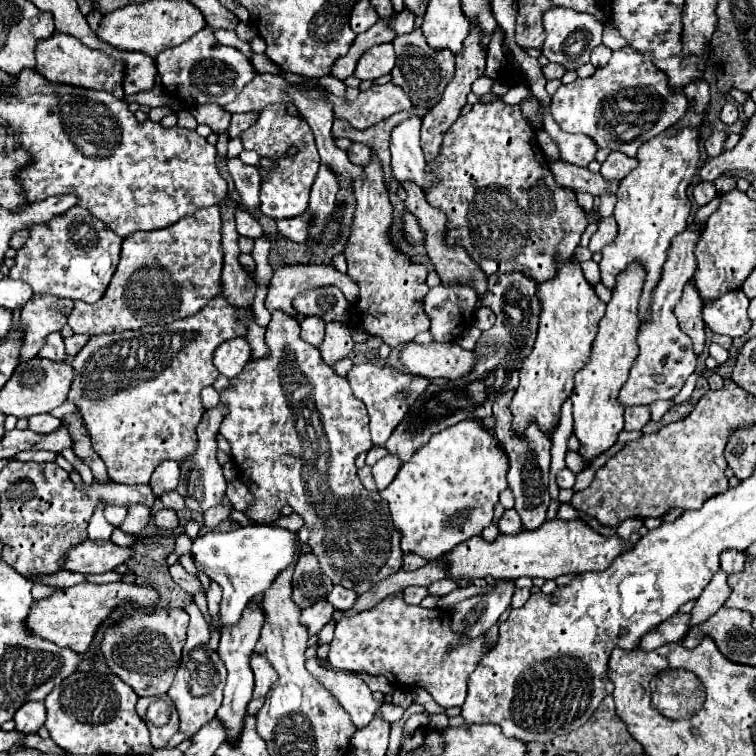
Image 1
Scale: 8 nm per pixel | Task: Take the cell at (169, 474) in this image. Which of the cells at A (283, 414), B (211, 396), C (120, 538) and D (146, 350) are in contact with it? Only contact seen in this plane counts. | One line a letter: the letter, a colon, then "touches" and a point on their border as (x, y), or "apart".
A: apart
B: apart
C: apart
D: touches (161, 463)

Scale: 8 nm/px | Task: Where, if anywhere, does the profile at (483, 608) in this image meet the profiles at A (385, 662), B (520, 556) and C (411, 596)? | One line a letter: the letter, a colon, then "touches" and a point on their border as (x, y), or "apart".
A: touches (458, 632)
B: touches (505, 579)
C: apart

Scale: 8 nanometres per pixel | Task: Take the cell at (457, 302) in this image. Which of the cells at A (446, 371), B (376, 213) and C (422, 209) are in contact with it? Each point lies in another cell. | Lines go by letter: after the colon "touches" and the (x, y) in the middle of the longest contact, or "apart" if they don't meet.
A: touches (444, 341)
B: touches (425, 311)
C: touches (464, 282)

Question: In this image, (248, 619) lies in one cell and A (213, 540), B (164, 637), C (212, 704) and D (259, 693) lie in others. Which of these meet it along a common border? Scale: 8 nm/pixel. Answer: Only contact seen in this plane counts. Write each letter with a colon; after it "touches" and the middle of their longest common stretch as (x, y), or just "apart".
A: touches (238, 622)
B: apart
C: touches (225, 680)
D: touches (253, 683)

